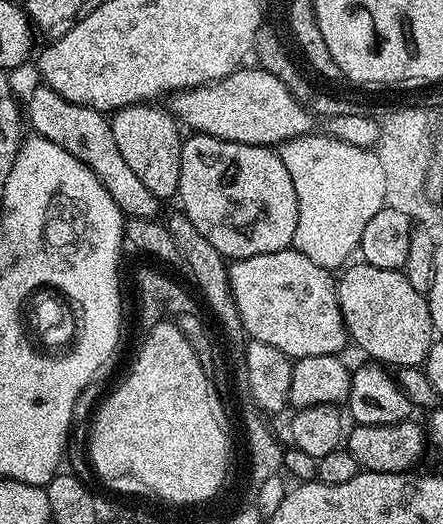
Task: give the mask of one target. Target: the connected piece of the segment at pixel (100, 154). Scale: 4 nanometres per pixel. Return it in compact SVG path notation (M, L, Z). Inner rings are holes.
M44 83L38 84L38 89L29 97L29 113L27 109L27 121L33 124L32 132L38 137L51 139L55 143L59 143L59 147L63 147L63 151L71 151L71 155L75 155L75 159L79 159L86 165L91 172L99 179L99 183L103 183L103 187L107 187L107 191L111 195L111 199L115 199L115 203L125 214L126 218L132 219L154 219L158 216L163 205L162 198L156 197L151 191L147 191L147 186L139 179L139 175L135 175L135 171L131 171L131 167L127 167L127 163L123 163L123 155L119 155L119 146L115 144L115 135L109 126L110 118L104 113L95 111L86 105L79 103L71 103L54 91L50 85Z

